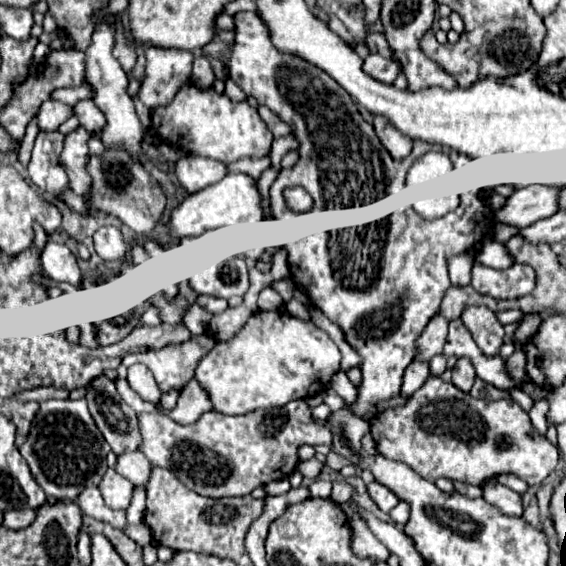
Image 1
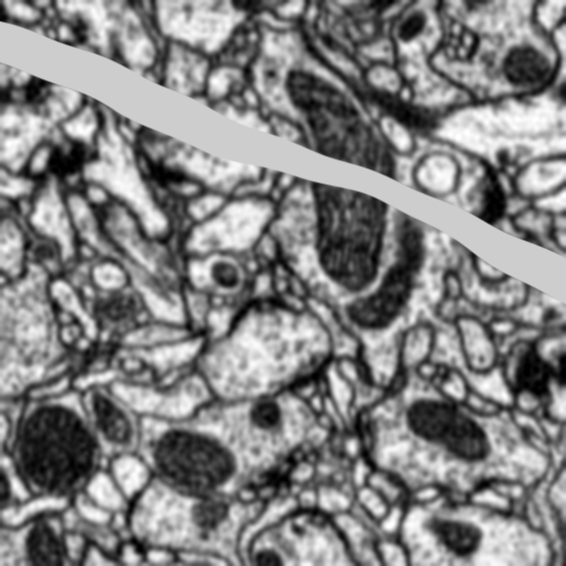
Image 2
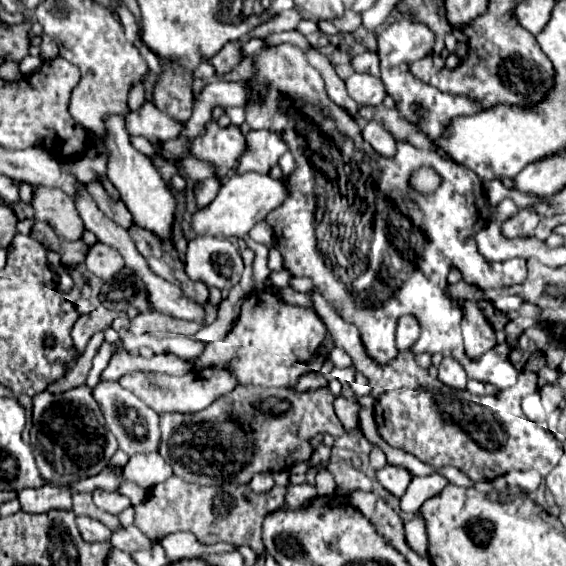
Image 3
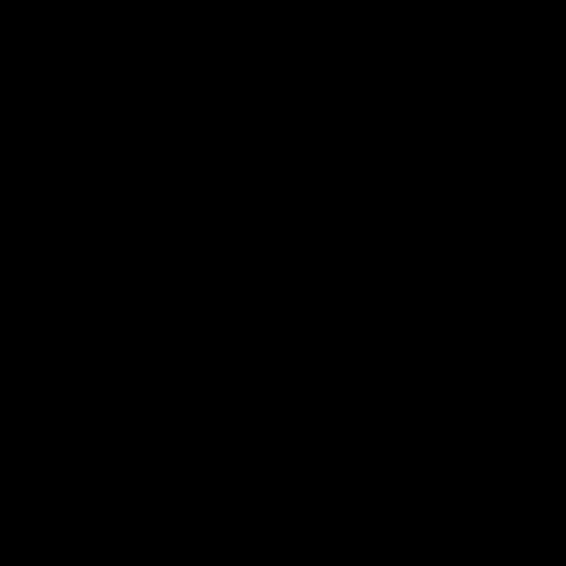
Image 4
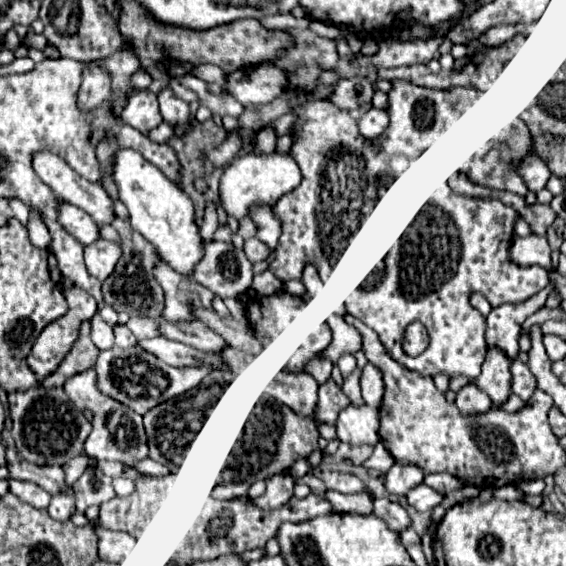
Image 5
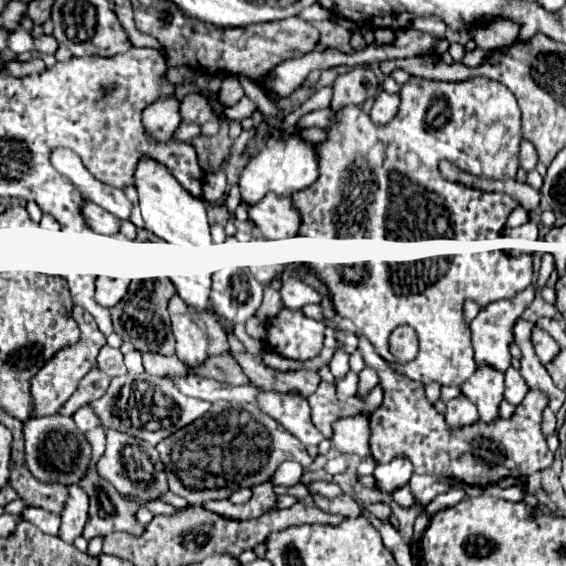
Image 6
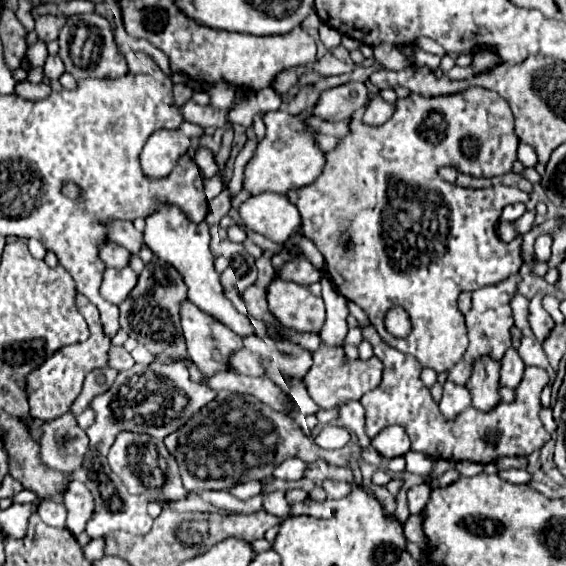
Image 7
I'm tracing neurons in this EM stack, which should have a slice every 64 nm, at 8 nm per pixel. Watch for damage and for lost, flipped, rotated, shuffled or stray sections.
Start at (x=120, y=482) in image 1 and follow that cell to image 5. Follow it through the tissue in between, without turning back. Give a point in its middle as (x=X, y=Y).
(x=124, y=488)

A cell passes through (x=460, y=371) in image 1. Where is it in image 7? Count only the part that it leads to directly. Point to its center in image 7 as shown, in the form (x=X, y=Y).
(x=456, y=399)

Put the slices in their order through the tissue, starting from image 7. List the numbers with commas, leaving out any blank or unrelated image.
7, 6, 5, 3, 2, 1

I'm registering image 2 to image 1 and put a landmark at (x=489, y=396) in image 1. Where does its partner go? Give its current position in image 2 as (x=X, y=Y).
(x=479, y=404)

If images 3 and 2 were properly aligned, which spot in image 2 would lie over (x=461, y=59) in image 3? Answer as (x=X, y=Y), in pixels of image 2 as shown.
(x=473, y=54)

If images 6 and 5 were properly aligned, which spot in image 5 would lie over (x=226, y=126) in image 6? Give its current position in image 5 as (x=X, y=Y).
(x=207, y=125)

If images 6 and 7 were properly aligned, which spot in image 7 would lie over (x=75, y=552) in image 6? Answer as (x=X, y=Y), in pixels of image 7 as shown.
(x=81, y=546)

